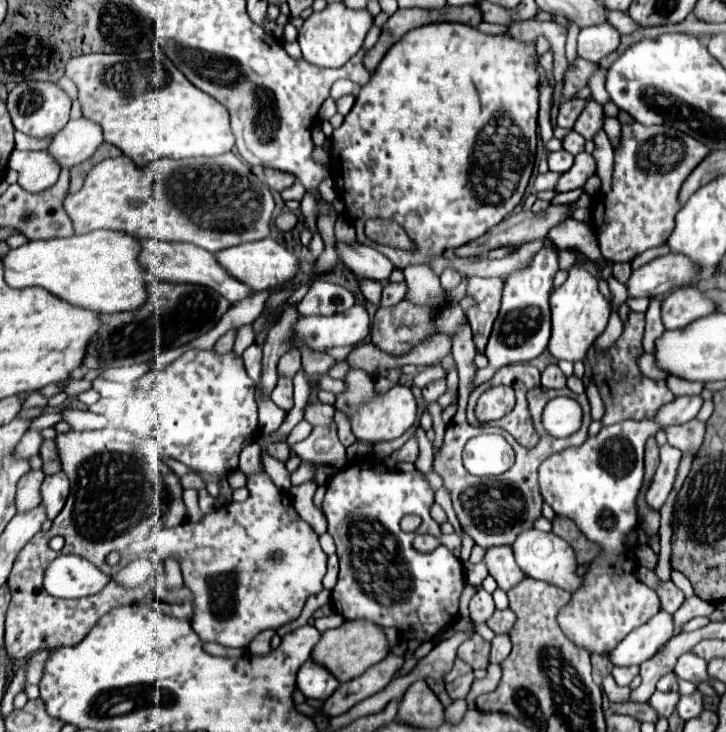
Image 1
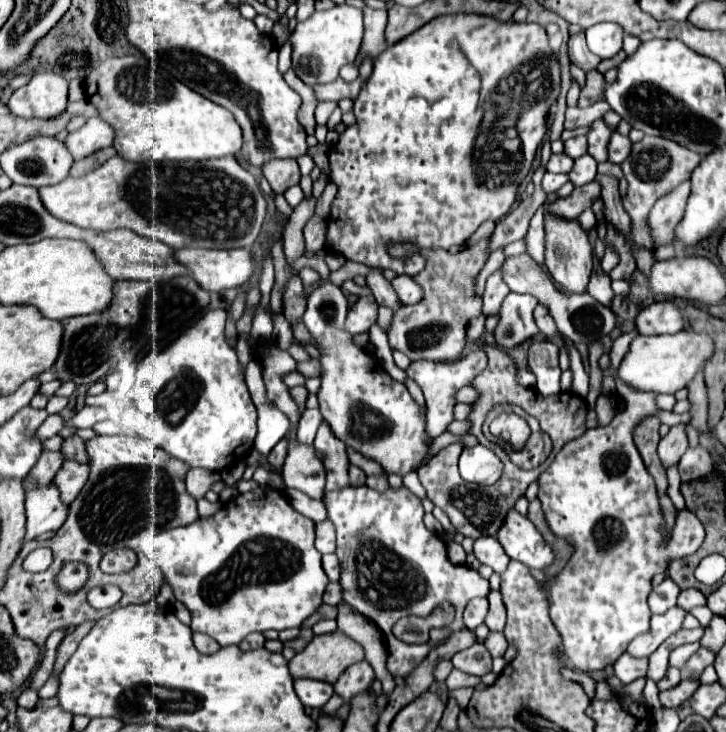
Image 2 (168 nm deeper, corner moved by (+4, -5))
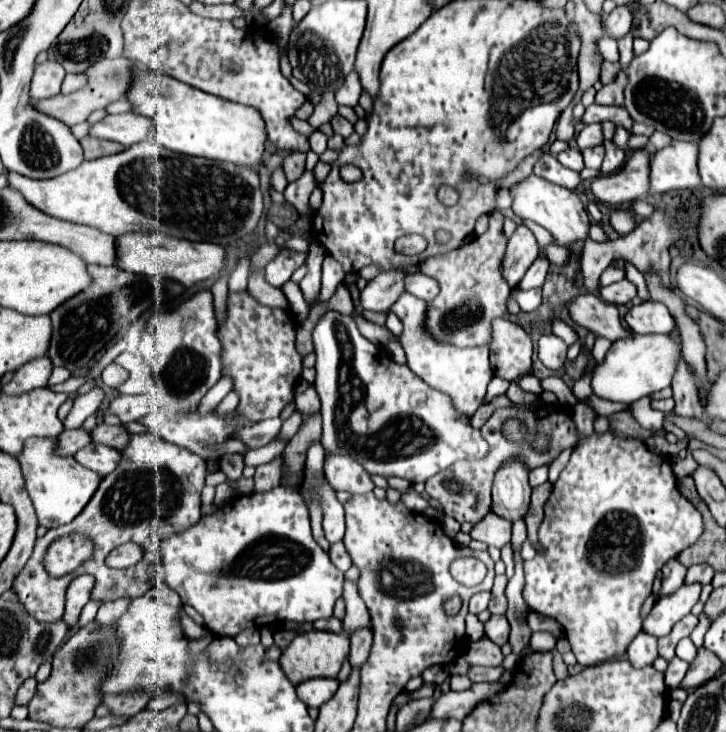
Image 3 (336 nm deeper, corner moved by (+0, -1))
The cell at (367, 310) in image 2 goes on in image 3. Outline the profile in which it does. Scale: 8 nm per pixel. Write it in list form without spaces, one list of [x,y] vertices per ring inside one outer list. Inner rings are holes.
[[[388,270],[388,272],[380,272],[374,280],[368,282],[368,286],[362,290],[360,294],[360,302],[362,308],[366,310],[374,310],[374,312],[386,312],[390,310],[390,306],[394,304],[394,300],[398,300],[402,296],[404,288],[404,272],[396,272],[396,270]]]

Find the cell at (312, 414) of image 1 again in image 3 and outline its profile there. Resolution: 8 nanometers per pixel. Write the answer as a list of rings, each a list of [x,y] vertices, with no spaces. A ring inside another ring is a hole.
[[[326,458],[324,474],[336,490],[348,490],[352,494],[368,494],[374,490],[370,474],[356,460],[350,458]]]

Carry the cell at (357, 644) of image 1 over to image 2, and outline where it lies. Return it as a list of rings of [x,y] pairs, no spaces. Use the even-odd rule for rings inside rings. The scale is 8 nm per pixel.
[[[336,630],[332,634],[314,636],[306,648],[290,660],[290,672],[294,678],[316,678],[334,684],[348,666],[362,660],[364,648]]]

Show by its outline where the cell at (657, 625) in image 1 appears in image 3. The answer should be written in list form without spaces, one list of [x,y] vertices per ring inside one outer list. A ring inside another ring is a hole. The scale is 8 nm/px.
[[[682,584],[668,596],[656,600],[652,612],[644,620],[644,632],[654,636],[666,636],[672,626],[686,614],[690,614],[692,606],[698,602],[702,592],[702,584]]]

